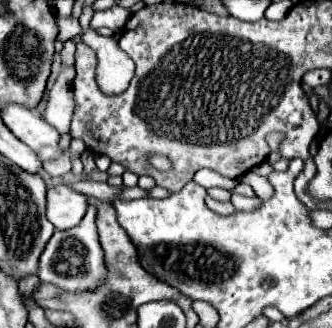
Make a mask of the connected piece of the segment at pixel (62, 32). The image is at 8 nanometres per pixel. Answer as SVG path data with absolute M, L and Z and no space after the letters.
M59 18L57 20L57 40L61 40L61 42L65 42L67 38L75 38L75 34L77 34L77 20L73 20L73 18Z

